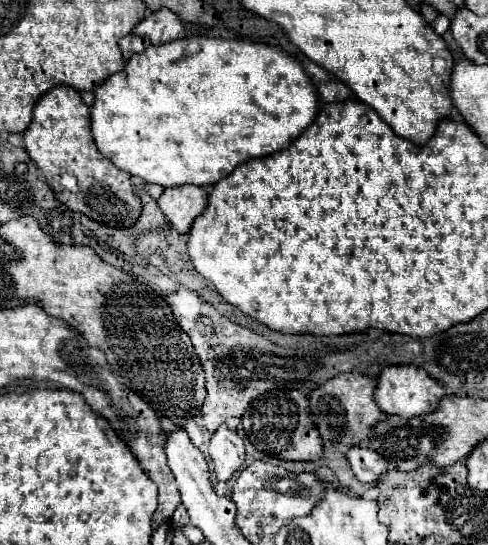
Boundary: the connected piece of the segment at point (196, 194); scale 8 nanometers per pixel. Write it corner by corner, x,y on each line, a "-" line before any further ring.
180,185
180,187
164,189
164,193
158,199
158,205
166,215
168,223
178,233
188,233
192,221
206,207
206,197
208,197
208,191
204,187

